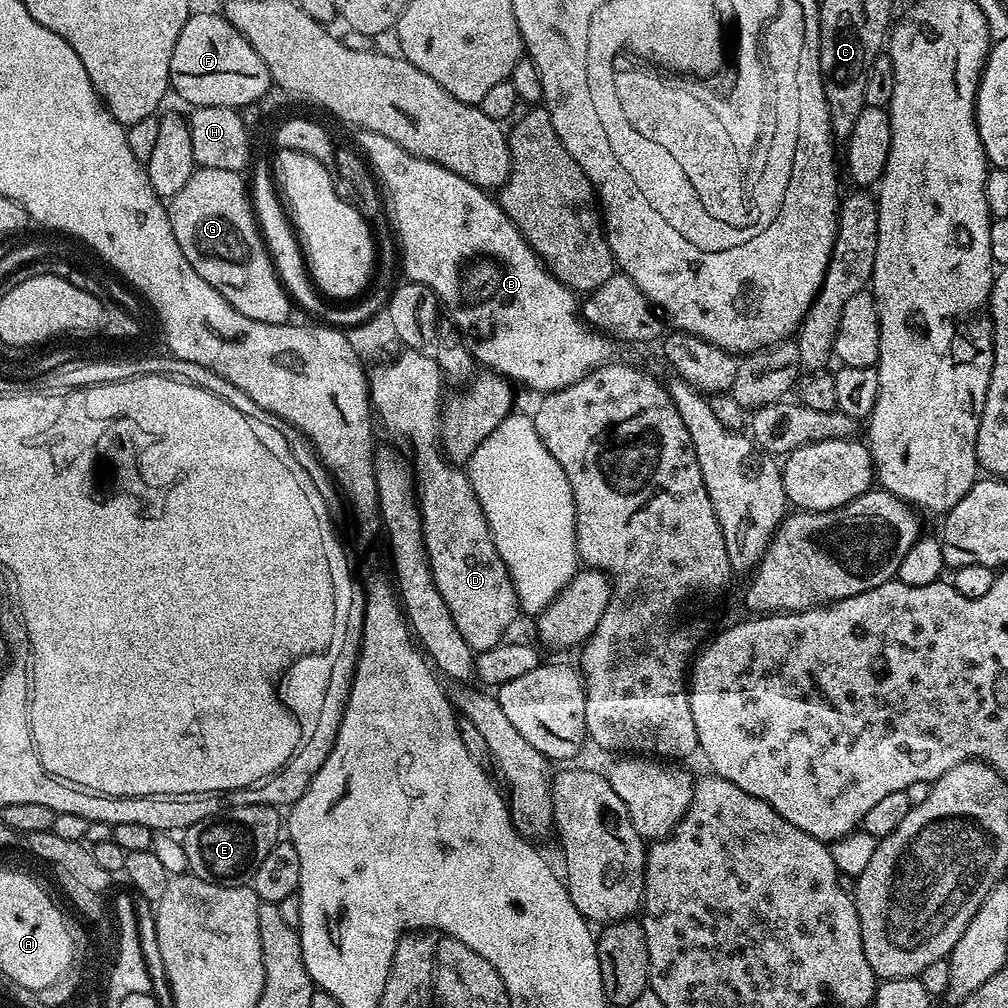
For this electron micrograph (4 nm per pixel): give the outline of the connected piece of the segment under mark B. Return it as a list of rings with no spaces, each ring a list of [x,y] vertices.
[[[361,131],[359,136],[359,151],[371,169],[376,183],[379,185],[383,203],[385,205],[392,204],[392,220],[396,223],[394,236],[399,244],[398,256],[402,261],[402,272],[404,268],[405,274],[408,275],[405,277],[407,277],[411,283],[425,284],[426,287],[431,288],[436,299],[440,301],[441,309],[447,313],[457,330],[466,338],[467,343],[470,345],[472,356],[474,356],[481,365],[484,363],[485,365],[483,365],[483,367],[485,369],[491,370],[497,375],[504,377],[505,380],[509,382],[525,384],[526,387],[533,388],[534,391],[540,392],[539,394],[547,394],[557,392],[566,386],[570,386],[574,382],[578,382],[586,374],[593,372],[595,368],[600,368],[613,359],[613,341],[609,339],[605,333],[585,323],[582,319],[582,304],[578,299],[577,293],[573,292],[571,288],[567,288],[557,276],[553,276],[552,273],[549,272],[548,267],[544,265],[544,261],[536,255],[535,250],[522,238],[522,234],[514,226],[514,222],[500,209],[499,203],[497,203],[493,197],[492,200],[488,197],[491,195],[489,195],[485,189],[478,187],[476,184],[471,184],[466,178],[462,178],[458,174],[446,170],[440,164],[436,164],[432,160],[424,160],[420,156],[404,152],[402,146],[398,146],[398,142],[390,142],[390,138],[382,138],[382,134]]]

